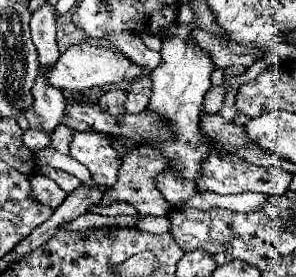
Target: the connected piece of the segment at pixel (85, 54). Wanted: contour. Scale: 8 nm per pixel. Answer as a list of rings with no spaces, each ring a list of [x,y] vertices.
[[[76,44],[70,46],[58,60],[56,64],[52,64],[42,76],[50,86],[56,86],[60,90],[68,90],[68,92],[86,92],[94,86],[104,86],[104,84],[118,84],[130,78],[136,78],[142,74],[142,68],[138,64],[134,64],[132,60],[128,60],[122,54],[110,52],[108,48],[96,48],[90,44]]]

